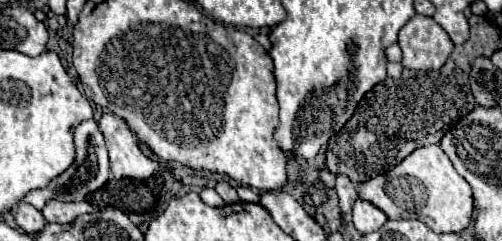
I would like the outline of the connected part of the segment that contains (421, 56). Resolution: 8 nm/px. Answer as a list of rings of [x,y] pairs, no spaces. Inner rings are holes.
[[[413,16],[399,32],[399,46],[401,46],[401,52],[403,52],[403,68],[413,68],[413,70],[437,70],[441,68],[447,58],[451,56],[453,52],[453,40],[449,38],[449,34],[433,20],[433,18],[427,18],[427,16]]]

